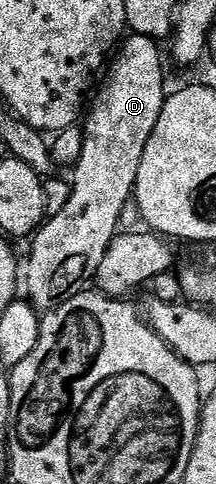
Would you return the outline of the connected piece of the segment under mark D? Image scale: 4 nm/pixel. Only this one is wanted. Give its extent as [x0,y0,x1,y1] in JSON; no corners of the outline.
[24,33,168,312]

